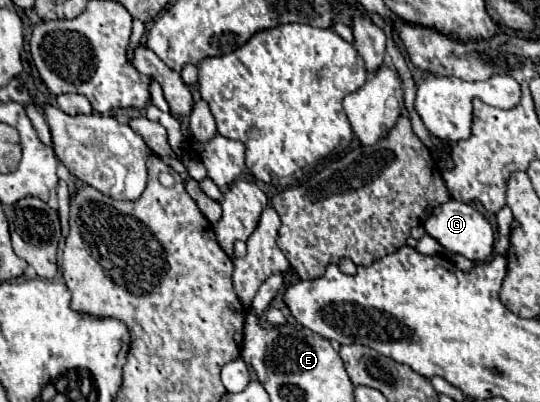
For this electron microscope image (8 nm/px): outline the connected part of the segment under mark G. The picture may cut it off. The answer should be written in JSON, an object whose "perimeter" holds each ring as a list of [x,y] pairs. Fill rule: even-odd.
{"perimeter":[[[450,200],[442,206],[438,206],[432,216],[424,222],[424,230],[434,236],[450,254],[462,254],[472,262],[484,262],[492,256],[494,250],[494,230],[490,222],[470,204]]]}

